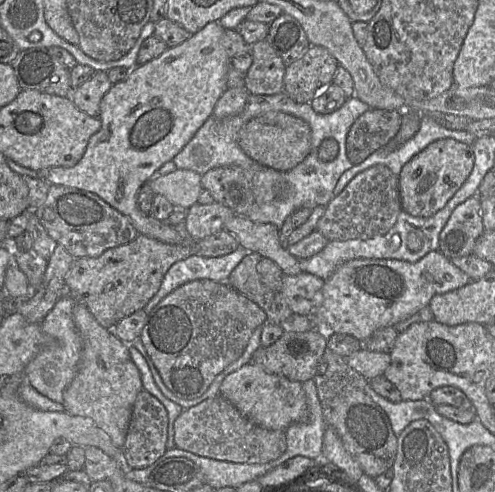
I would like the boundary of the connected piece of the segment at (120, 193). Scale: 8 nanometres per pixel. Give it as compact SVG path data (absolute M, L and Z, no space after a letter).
M210 22L206 24L201 30L192 34L187 40L183 43L174 46L168 47L160 56L144 63L135 65L129 75L122 81L112 84L109 91L104 95L100 104L100 113L99 119L101 121L100 130L95 133L89 139L85 153L81 160L72 167L53 167L40 172L39 176L46 180L51 185L61 185L68 186L73 188L78 188L81 190L92 192L98 195L105 202L110 204L112 207L117 209L119 212L124 214L130 219L134 227L136 228L138 234L148 236L150 238L156 239L158 241L168 243L168 244L180 244L185 246L193 246L197 240L195 240L187 231L185 222L182 221L177 225L170 225L164 221L160 221L153 217L151 214L143 213L137 206L137 196L138 191L141 186L150 182L153 174L157 171L162 165L168 161L172 161L173 158L182 150L182 148L193 138L195 133L199 128L205 123L205 121L212 116L215 104L223 92L228 88L228 73L231 68L231 58L229 58L227 52L225 51L222 45L222 37L224 34L223 26L217 22Z

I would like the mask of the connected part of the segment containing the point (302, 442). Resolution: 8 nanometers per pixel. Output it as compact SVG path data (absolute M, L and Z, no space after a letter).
M309 379L302 383L302 387L306 395L308 421L292 424L286 429L287 449L284 454L282 454L278 459L269 462L268 465L276 462L276 465L279 466L296 456L304 456L311 459L320 459L322 456L323 437L327 425L323 418L323 411L319 401L316 384L313 379Z

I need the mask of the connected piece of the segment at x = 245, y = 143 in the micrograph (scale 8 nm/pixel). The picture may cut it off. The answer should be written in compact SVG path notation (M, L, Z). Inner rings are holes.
M267 112L249 120L238 132L237 143L243 152L265 167L288 171L301 163L311 151L308 123L283 112Z

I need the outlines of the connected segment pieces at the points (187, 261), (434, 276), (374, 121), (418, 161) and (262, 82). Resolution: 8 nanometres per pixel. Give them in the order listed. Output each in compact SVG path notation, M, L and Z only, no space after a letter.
M239 247L230 254L220 257L203 257L192 254L175 262L165 273L160 288L143 308L148 314L165 296L181 285L199 279L226 282L231 272L249 254L249 250Z
M432 251L415 263L395 259L354 259L340 265L322 289L322 303L311 317L315 328L348 334L361 342L375 331L394 326L429 305L436 294L461 288L470 277L440 251Z
M369 109L351 126L346 139L346 153L353 165L362 163L385 147L399 133L403 112Z
M452 138L432 142L406 163L398 176L402 211L415 217L433 216L463 185L473 166L472 146Z
M267 39L251 45L252 64L245 76L245 88L251 95L275 95L284 91L287 65Z

